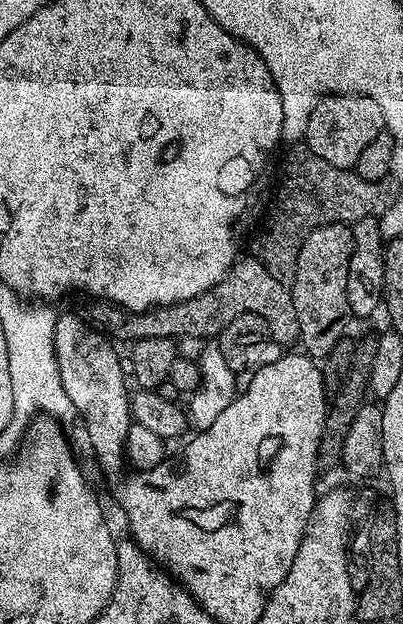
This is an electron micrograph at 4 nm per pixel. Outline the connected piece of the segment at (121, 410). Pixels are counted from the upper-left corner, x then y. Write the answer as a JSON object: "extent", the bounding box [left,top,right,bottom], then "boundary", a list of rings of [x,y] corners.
{"extent":[55,312,133,473],"boundary":[[[60,312],[55,318],[55,354],[61,371],[61,383],[65,387],[65,395],[71,400],[72,410],[83,416],[83,429],[87,432],[87,441],[91,444],[100,467],[107,473],[119,473],[123,465],[125,466],[127,432],[133,424],[131,398],[129,388],[127,389],[128,378],[125,376],[124,362],[123,365],[119,362],[119,353],[114,349],[116,346],[98,328],[88,325],[71,313]]]}

